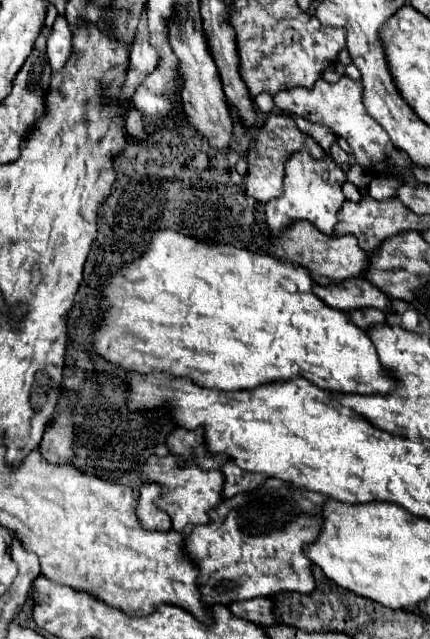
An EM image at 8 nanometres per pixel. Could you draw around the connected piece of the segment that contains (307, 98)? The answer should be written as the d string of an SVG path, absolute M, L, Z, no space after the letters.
M342 77L338 83L331 84L324 79L318 79L310 90L298 87L284 91L284 93L276 93L274 105L280 111L292 111L308 121L320 121L320 125L328 125L334 131L334 135L344 137L348 141L348 145L352 147L356 155L358 165L362 165L364 169L374 169L378 163L384 163L388 171L402 173L402 169L410 165L410 159L406 157L406 153L398 151L388 139L388 135L384 133L384 129L366 113L364 103L362 103L362 83L360 81Z

